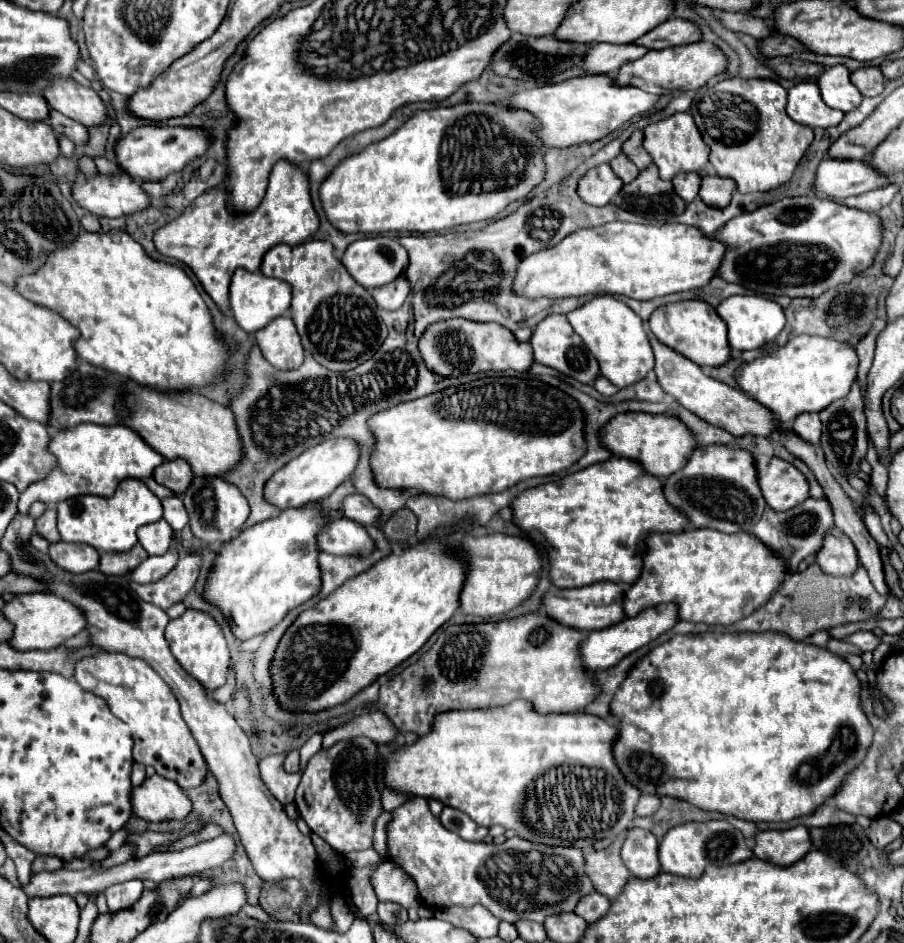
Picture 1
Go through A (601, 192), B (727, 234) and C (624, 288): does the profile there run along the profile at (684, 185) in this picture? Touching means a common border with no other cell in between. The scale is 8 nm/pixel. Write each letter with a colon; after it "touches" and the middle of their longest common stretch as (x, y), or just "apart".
A: apart
B: apart
C: apart

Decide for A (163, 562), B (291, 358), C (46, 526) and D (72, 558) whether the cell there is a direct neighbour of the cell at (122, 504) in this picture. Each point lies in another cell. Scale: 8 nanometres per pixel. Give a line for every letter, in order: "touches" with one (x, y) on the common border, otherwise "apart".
A: apart
B: apart
C: touches (56, 523)
D: touches (82, 543)

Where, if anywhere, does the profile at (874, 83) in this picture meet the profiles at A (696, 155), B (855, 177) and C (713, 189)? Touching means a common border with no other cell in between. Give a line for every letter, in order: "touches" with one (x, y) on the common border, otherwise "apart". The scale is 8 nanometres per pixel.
A: apart
B: apart
C: apart

